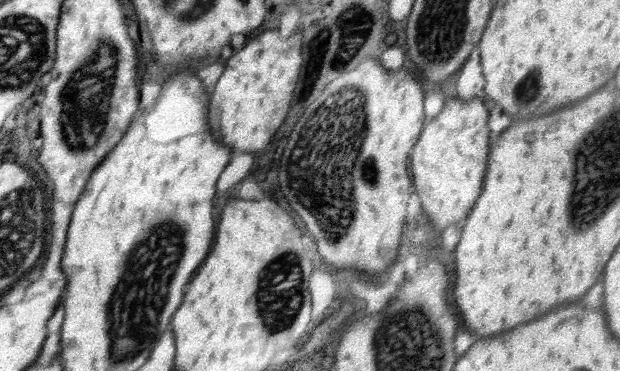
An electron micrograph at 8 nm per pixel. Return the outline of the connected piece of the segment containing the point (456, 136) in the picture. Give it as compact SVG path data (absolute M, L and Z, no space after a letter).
M459 97L449 99L445 102L441 112L432 121L426 122L419 135L418 141L411 152L410 171L414 177L414 190L417 190L422 203L424 213L428 221L441 235L442 230L453 223L460 223L466 219L468 211L476 203L478 195L482 193L488 156L490 153L490 130L488 129L488 117L490 104L484 99L475 97L472 101L464 101Z

